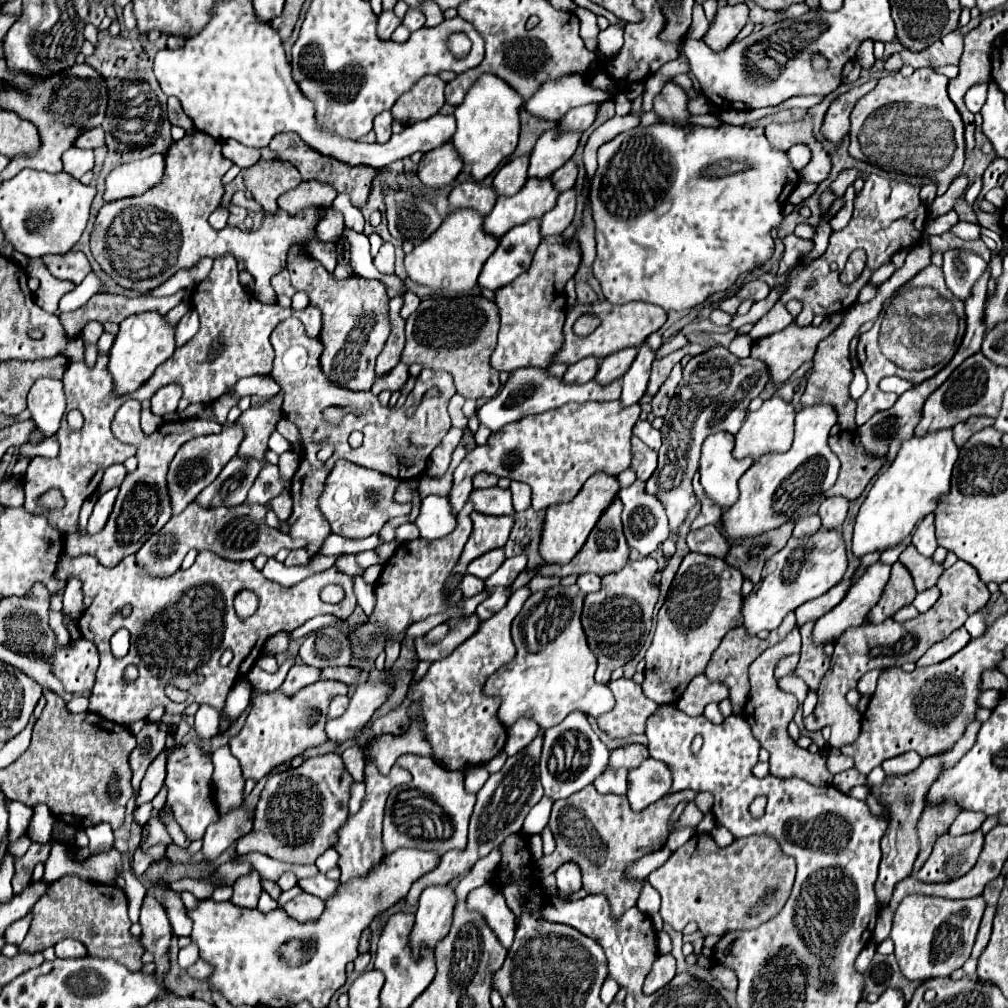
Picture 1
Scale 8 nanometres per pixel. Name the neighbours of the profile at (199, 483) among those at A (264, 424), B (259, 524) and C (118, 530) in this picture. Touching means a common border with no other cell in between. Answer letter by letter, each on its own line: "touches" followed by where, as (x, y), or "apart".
A: touches (244, 435)
B: touches (183, 510)
C: touches (174, 457)

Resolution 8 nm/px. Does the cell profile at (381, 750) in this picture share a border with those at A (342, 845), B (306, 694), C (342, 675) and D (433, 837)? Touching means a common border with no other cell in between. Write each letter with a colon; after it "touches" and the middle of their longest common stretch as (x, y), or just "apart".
A: touches (378, 767)
B: apart
C: apart
D: touches (412, 753)

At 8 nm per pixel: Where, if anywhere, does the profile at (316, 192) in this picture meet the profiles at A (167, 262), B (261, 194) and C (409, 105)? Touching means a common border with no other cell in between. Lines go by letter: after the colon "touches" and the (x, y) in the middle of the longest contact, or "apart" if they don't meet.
A: touches (299, 210)
B: touches (285, 192)
C: apart

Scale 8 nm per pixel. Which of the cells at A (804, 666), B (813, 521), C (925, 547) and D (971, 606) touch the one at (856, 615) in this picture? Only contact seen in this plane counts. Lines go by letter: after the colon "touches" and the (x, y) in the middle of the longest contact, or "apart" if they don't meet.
A: touches (812, 637)
B: apart
C: apart
D: touches (847, 628)

